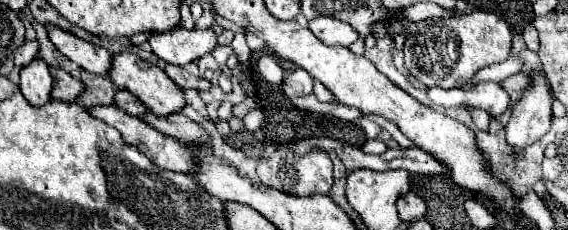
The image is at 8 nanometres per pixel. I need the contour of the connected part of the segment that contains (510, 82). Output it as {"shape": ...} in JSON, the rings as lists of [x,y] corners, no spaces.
{"shape":[[[520,72],[520,74],[516,74],[516,76],[510,76],[510,78],[506,78],[506,80],[502,82],[502,86],[506,88],[506,92],[508,92],[508,96],[512,98],[512,102],[516,102],[516,100],[522,96],[524,88],[530,88],[530,74]]]}

